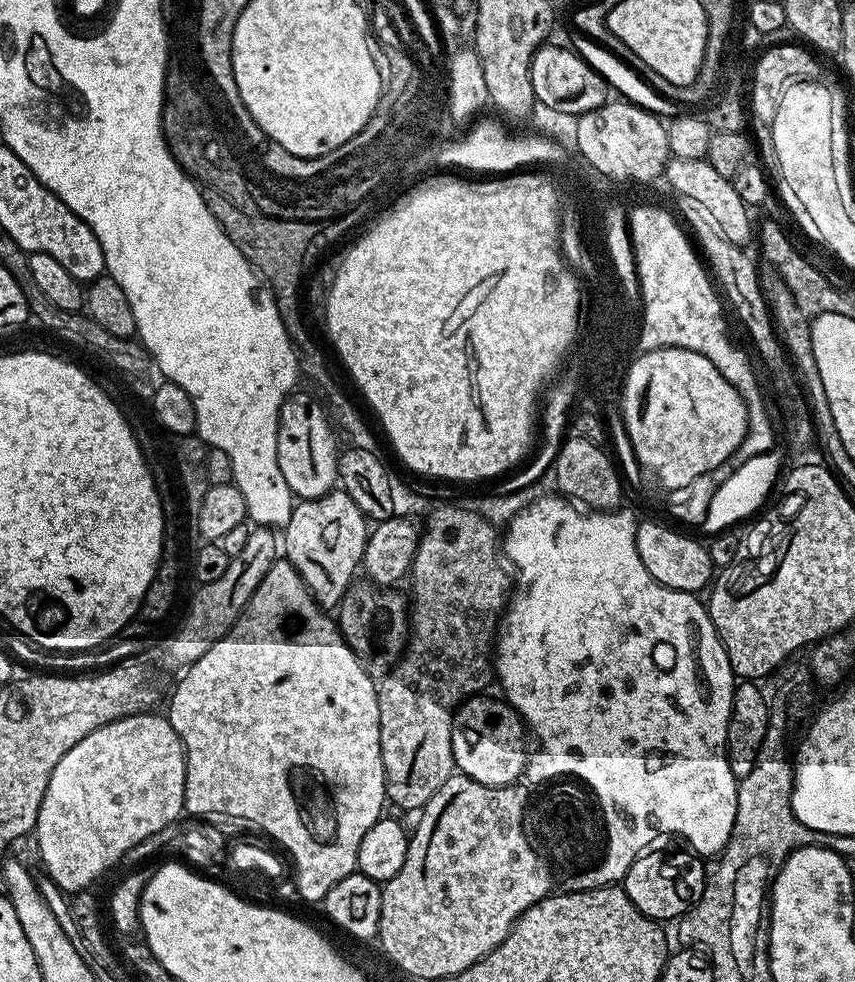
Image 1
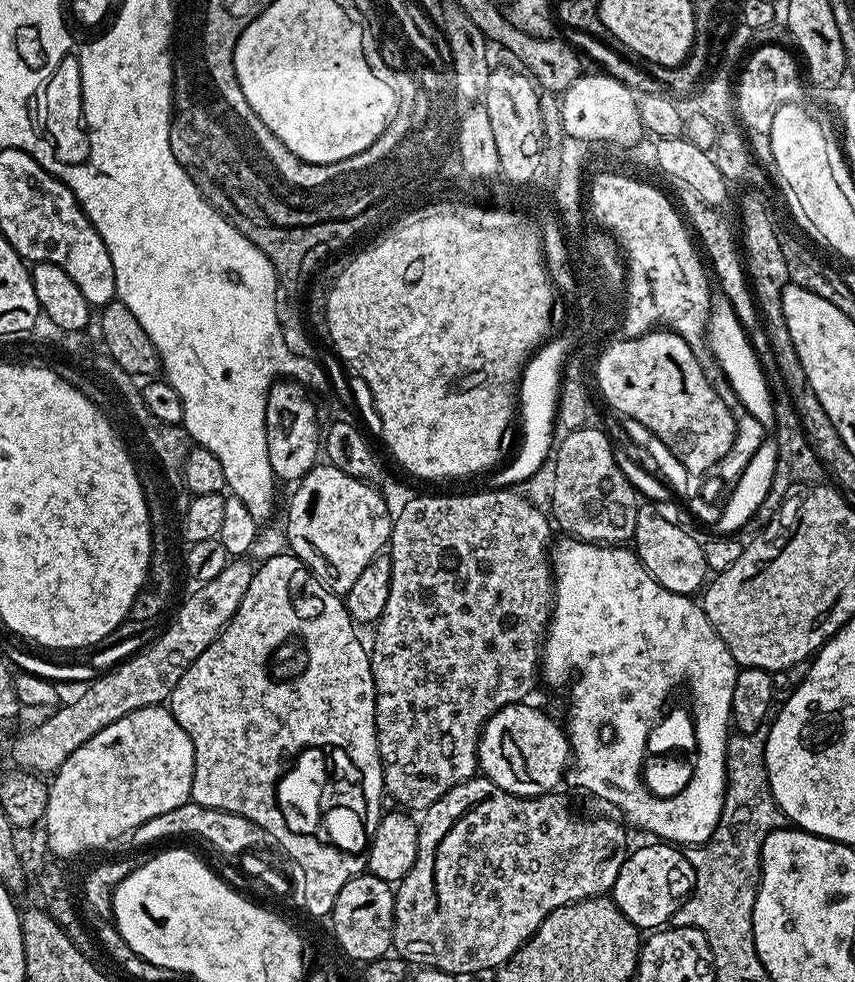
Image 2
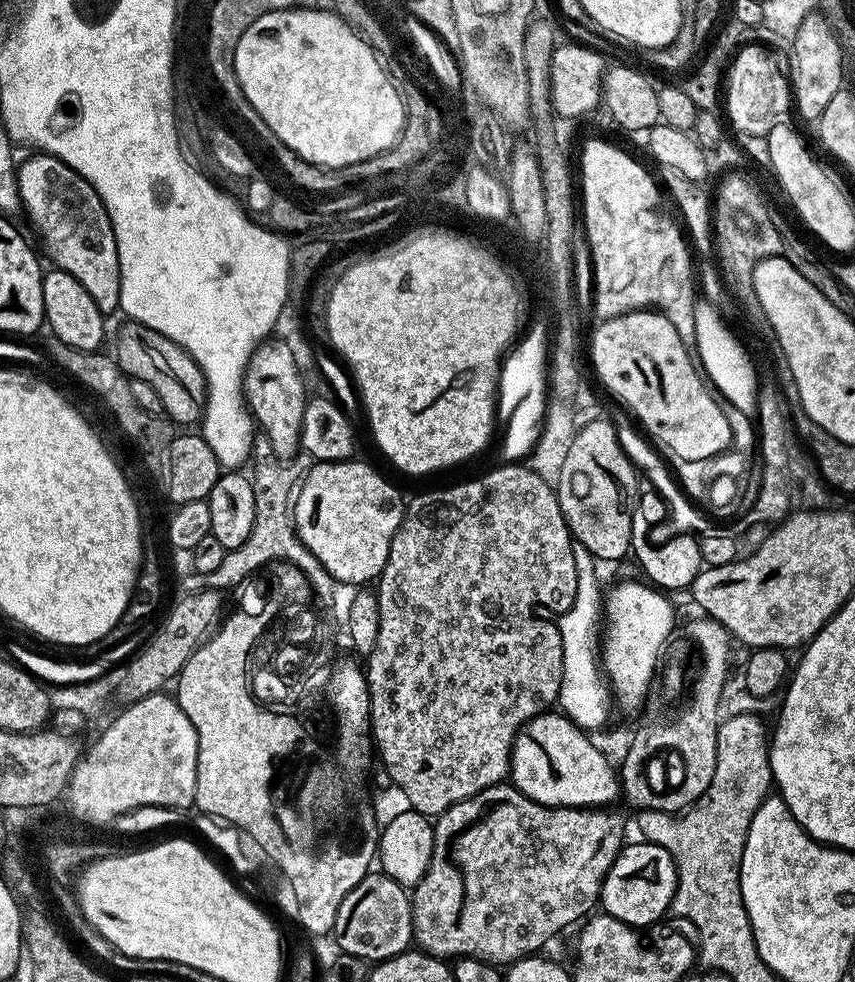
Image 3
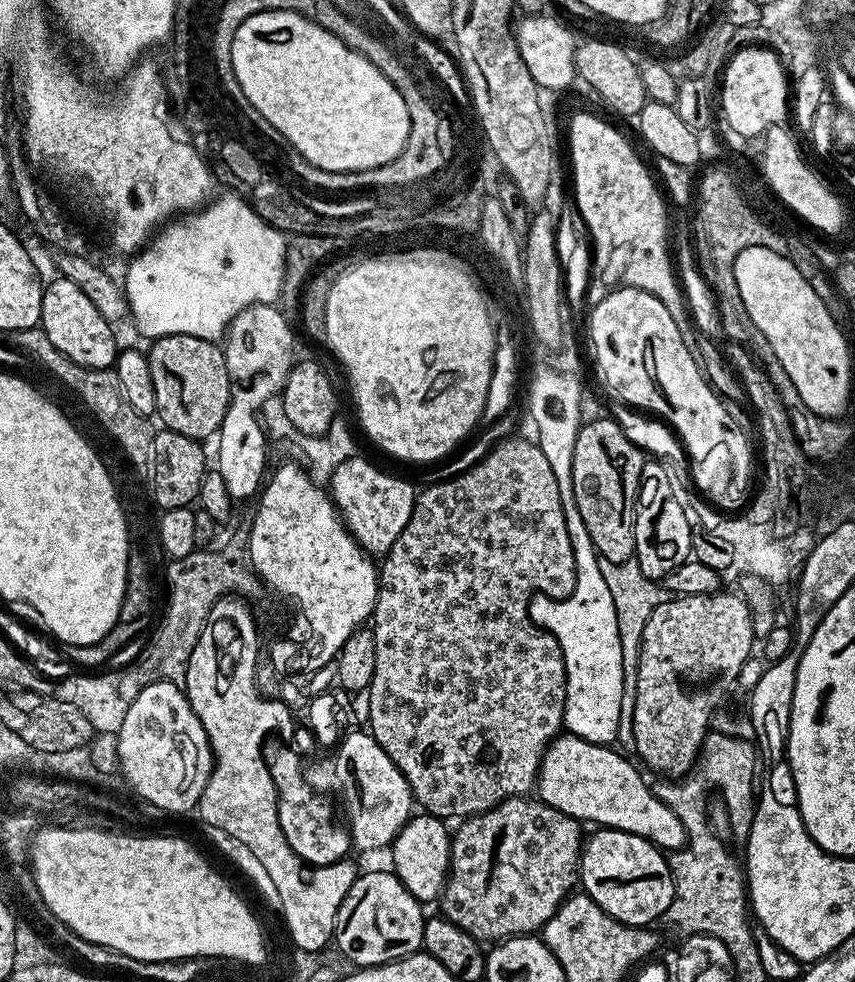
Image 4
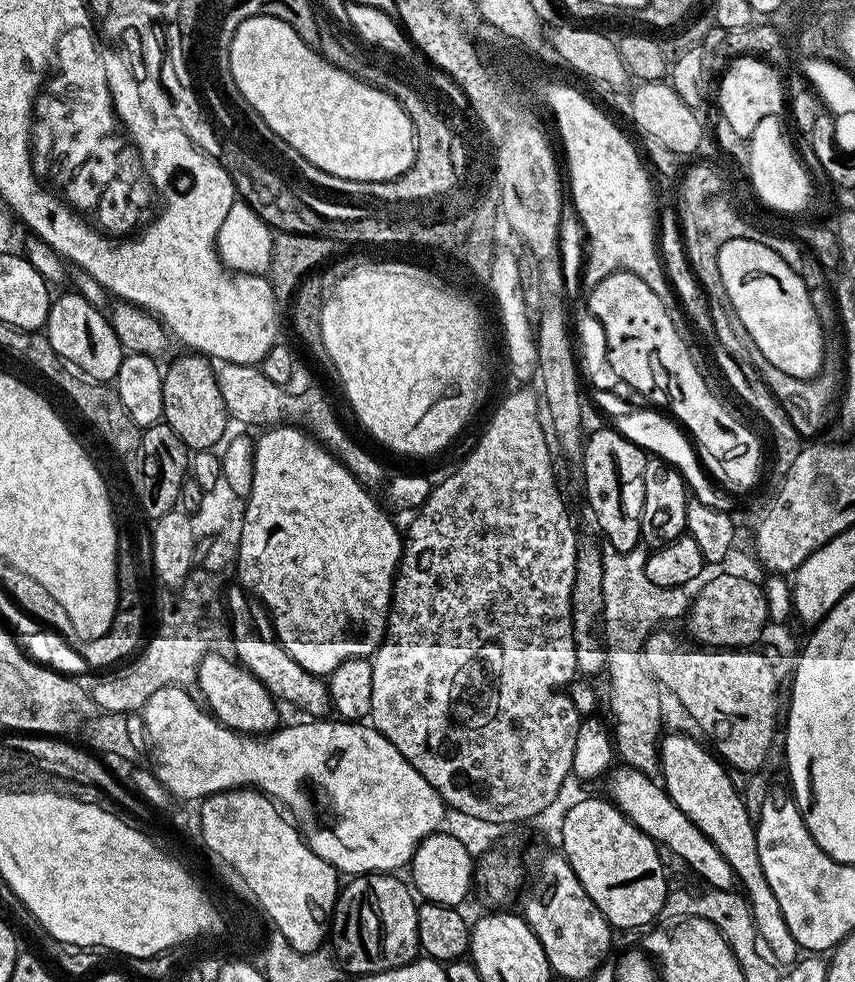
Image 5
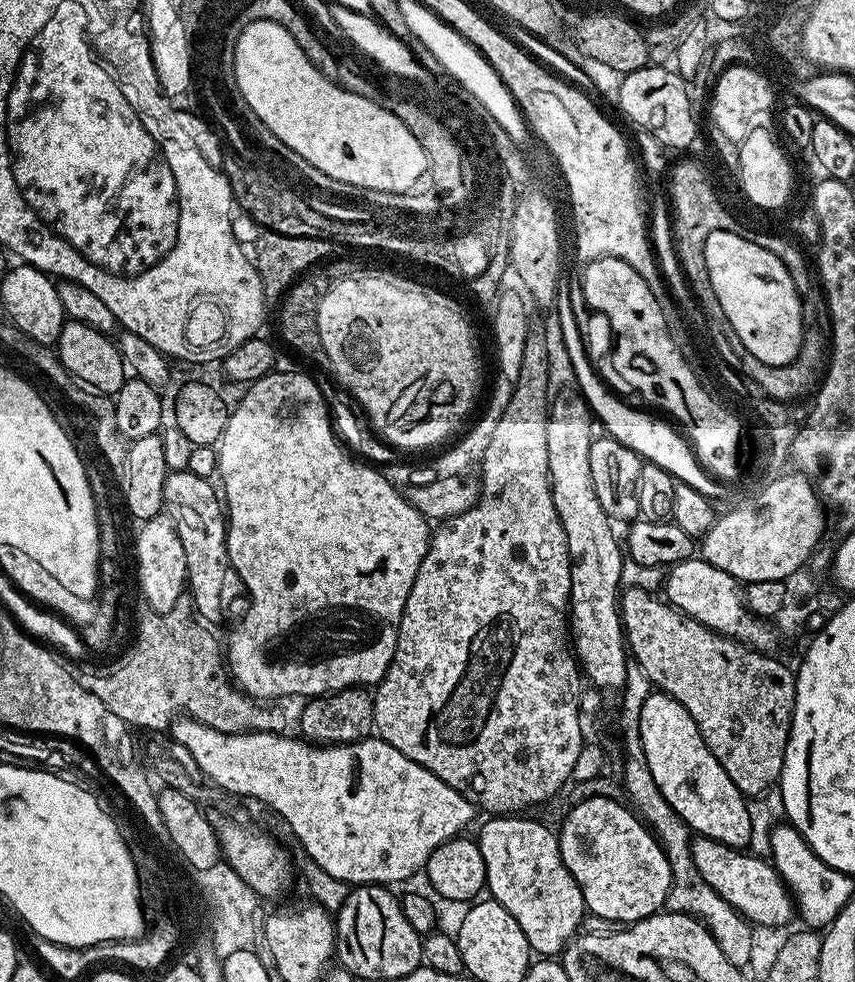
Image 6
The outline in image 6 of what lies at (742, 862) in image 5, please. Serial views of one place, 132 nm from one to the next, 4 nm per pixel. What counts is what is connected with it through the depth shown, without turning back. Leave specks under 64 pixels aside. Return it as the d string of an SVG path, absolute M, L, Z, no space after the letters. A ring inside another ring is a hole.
M659 690L649 693L640 715L640 741L655 784L693 833L730 848L749 847L752 822L747 799L712 754L681 702Z

